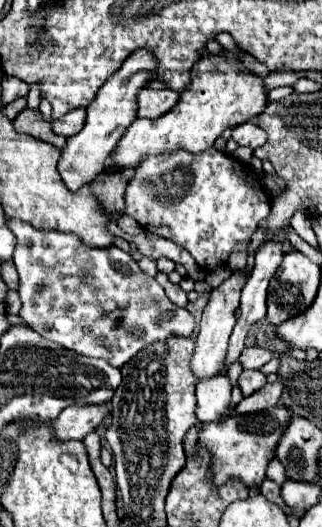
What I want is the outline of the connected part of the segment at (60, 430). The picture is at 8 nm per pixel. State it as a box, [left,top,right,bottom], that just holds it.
[53,406,109,440]

